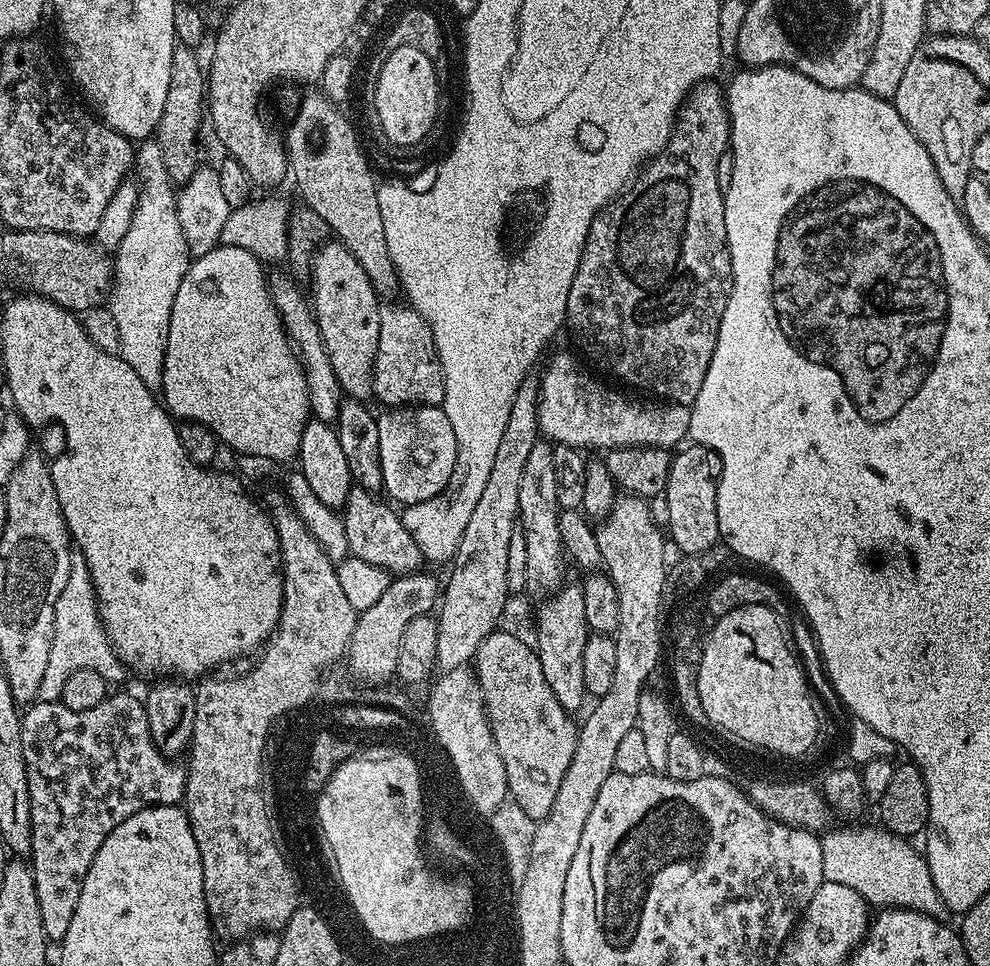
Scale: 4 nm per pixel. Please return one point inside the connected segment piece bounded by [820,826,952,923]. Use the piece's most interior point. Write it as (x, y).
(883, 867)

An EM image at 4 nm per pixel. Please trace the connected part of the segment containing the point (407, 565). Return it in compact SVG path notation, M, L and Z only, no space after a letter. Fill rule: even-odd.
M353 486L350 490L342 509L349 553L390 574L421 571L425 558L418 550L418 542L410 538L410 530L406 530L400 520L400 512L391 503L383 504L380 498L377 493L368 492L365 488Z

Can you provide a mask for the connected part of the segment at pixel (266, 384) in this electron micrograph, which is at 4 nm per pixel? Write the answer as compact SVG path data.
M220 244L212 248L208 253L195 257L189 263L186 274L182 278L182 286L178 286L178 295L174 297L174 310L170 310L170 330L166 342L166 354L164 355L164 369L162 370L162 382L159 391L164 392L162 403L169 413L177 421L187 422L193 420L199 424L205 424L212 429L217 441L228 448L233 448L233 453L242 455L261 455L263 458L272 459L275 462L288 460L297 455L302 442L302 430L310 419L308 410L308 391L306 390L306 378L304 368L292 347L288 342L288 335L284 332L284 323L280 321L278 310L268 293L266 272L263 272L261 261L254 254L242 250L238 246L226 246Z

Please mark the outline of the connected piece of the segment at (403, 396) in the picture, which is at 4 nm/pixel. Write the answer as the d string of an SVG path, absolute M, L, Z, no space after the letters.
M388 302L380 309L380 325L378 326L378 354L374 358L374 382L372 383L372 396L380 399L384 406L440 406L444 403L444 375L442 374L442 366L440 359L436 353L436 343L434 342L434 334L430 330L430 326L422 318L422 314L418 314L407 303L392 304L396 302Z

